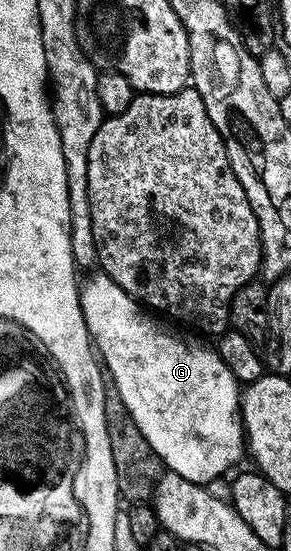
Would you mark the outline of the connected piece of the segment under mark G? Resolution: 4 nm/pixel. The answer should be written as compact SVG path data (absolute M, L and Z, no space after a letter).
M97 271L94 272L92 276L93 275L94 277L91 278L86 285L84 282L79 289L83 319L87 323L87 331L89 332L92 344L95 346L96 352L99 354L100 360L103 362L104 368L111 378L111 383L119 391L119 395L123 399L123 403L127 407L131 419L135 419L139 431L143 431L143 439L147 439L147 443L151 443L155 455L161 460L162 466L164 466L168 472L178 473L179 475L183 475L183 479L191 479L191 483L203 486L207 486L211 480L224 478L226 474L228 474L228 469L231 468L241 456L244 458L247 453L245 426L241 424L241 394L243 389L235 379L235 375L231 375L231 371L227 371L227 363L223 363L223 359L219 359L216 348L209 346L208 349L203 342L192 341L191 338L184 337L181 333L176 333L176 331L172 329L172 327L174 328L172 324L166 323L160 316L150 312L140 301L137 301L131 295L127 295L127 291L123 291L123 287L119 287L119 283L112 281L107 274Z

